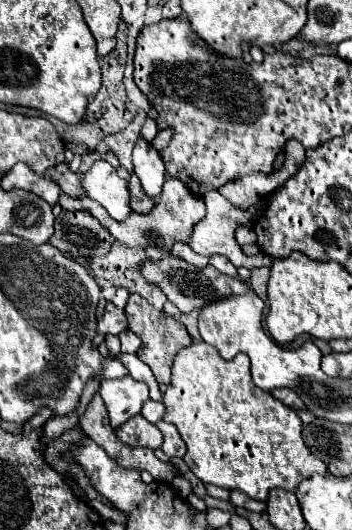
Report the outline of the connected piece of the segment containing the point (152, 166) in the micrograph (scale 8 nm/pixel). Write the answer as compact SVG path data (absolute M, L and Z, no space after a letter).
M138 139L132 151L132 163L144 193L152 199L158 199L166 179L166 167L160 151L156 151L146 139Z

